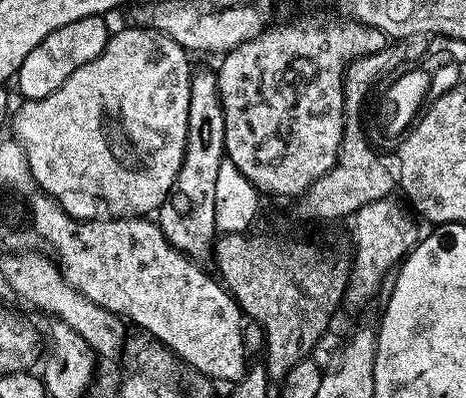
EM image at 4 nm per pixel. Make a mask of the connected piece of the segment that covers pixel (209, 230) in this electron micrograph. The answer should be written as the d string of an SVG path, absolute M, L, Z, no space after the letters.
M195 67L190 73L190 97L188 98L188 138L184 146L184 158L176 174L176 182L156 213L158 228L168 238L176 250L180 250L195 262L211 259L218 227L216 226L216 177L220 171L220 162L225 157L224 146L224 110L218 93L218 74L213 67Z

